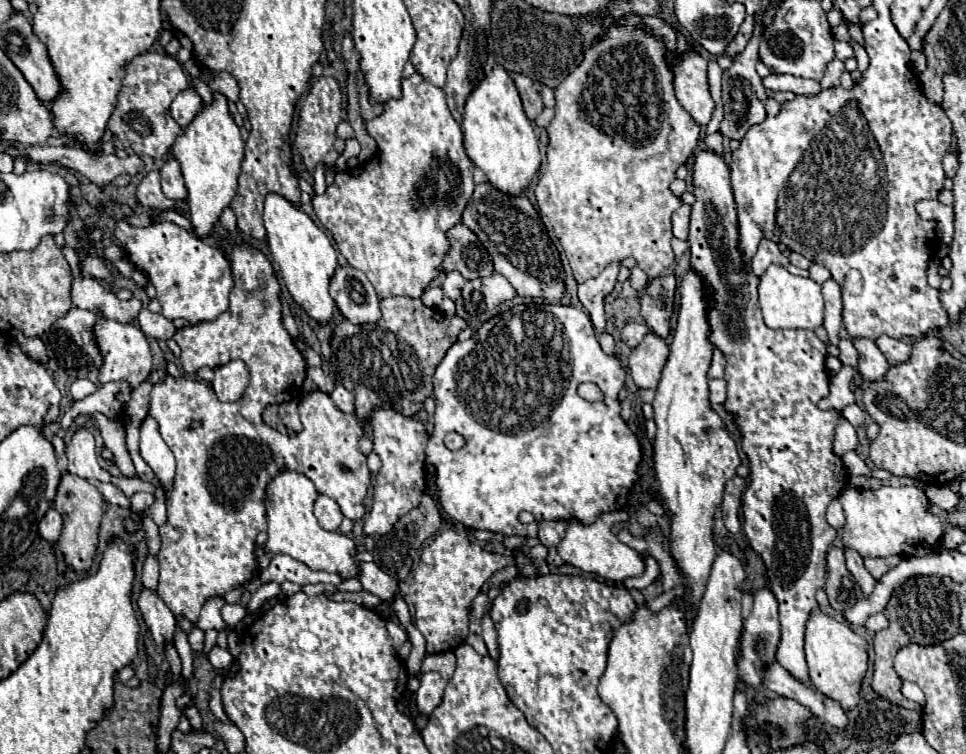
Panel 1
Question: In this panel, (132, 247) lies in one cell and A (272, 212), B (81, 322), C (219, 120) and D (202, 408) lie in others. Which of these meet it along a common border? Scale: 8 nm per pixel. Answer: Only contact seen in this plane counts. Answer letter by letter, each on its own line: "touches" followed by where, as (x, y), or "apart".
A: apart
B: apart
C: touches (196, 236)
D: touches (229, 293)

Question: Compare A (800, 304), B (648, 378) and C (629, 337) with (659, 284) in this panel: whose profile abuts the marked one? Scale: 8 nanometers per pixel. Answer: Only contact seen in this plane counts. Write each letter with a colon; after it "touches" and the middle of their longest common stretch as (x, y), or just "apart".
A: apart
B: touches (658, 335)
C: touches (648, 327)

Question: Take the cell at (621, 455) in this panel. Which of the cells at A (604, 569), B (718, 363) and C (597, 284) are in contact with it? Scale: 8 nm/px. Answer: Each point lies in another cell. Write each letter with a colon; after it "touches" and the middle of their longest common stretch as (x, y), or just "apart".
A: touches (586, 525)
B: apart
C: touches (591, 322)

